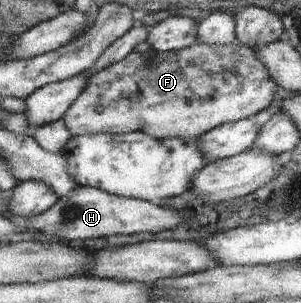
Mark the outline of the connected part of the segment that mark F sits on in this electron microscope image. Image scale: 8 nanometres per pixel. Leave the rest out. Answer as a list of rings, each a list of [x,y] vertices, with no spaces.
[[[197,43],[187,49],[167,53],[150,49],[145,53],[131,52],[120,62],[95,72],[89,78],[82,95],[61,120],[65,122],[65,128],[72,137],[144,131],[157,139],[200,138],[227,122],[236,122],[262,113],[273,104],[277,86],[265,64],[250,47]]]

